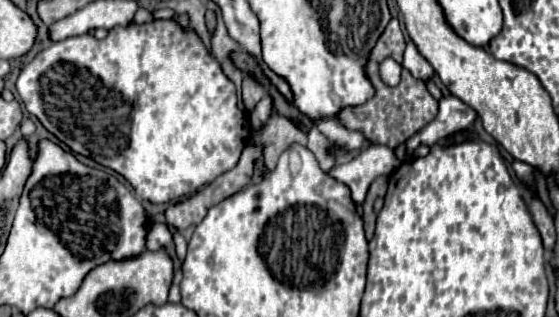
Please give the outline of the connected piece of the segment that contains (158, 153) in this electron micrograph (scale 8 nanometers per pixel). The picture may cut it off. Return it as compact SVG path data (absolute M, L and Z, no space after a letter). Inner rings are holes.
M153 20L147 24L127 24L127 26L115 26L113 30L109 30L109 34L103 40L93 38L91 34L83 34L77 38L67 38L61 42L55 42L53 46L41 50L19 74L17 78L17 92L27 108L29 114L37 116L37 120L53 134L57 136L63 144L67 144L73 152L83 154L91 160L95 160L101 166L107 166L111 170L115 170L117 174L121 174L133 188L135 194L143 200L149 200L153 204L165 204L171 200L177 200L181 196L189 196L195 194L201 186L213 182L217 176L229 172L231 168L235 168L247 140L249 140L249 120L245 116L243 110L237 108L237 96L235 96L235 84L223 74L221 64L217 62L217 58L213 56L213 52L209 48L205 48L205 44L201 42L201 38L197 36L195 30L183 30L179 26L179 22L171 20ZM35 74L41 76L43 80L43 88L41 90L27 90L27 80L35 78Z

